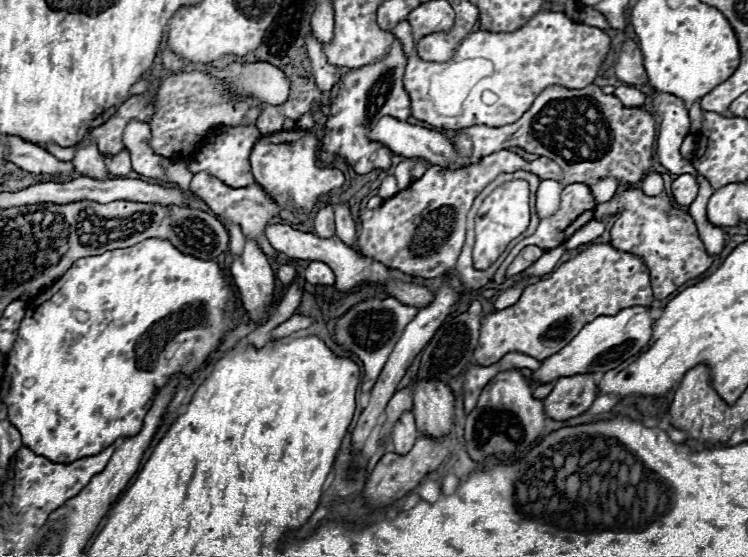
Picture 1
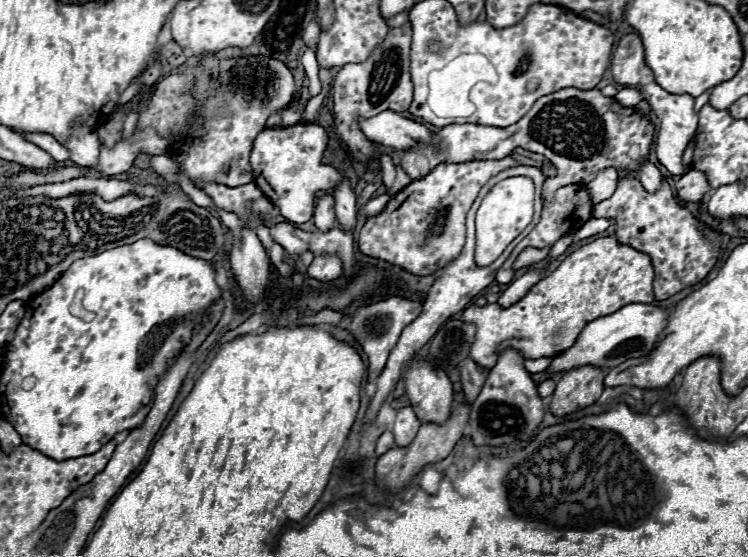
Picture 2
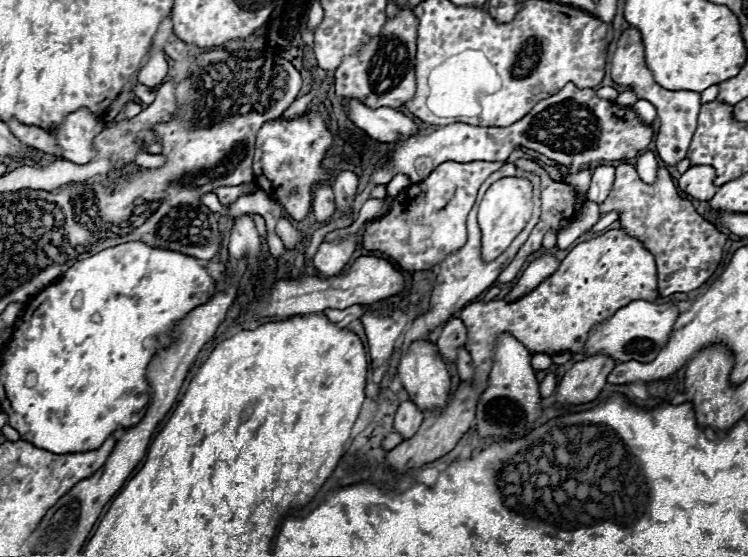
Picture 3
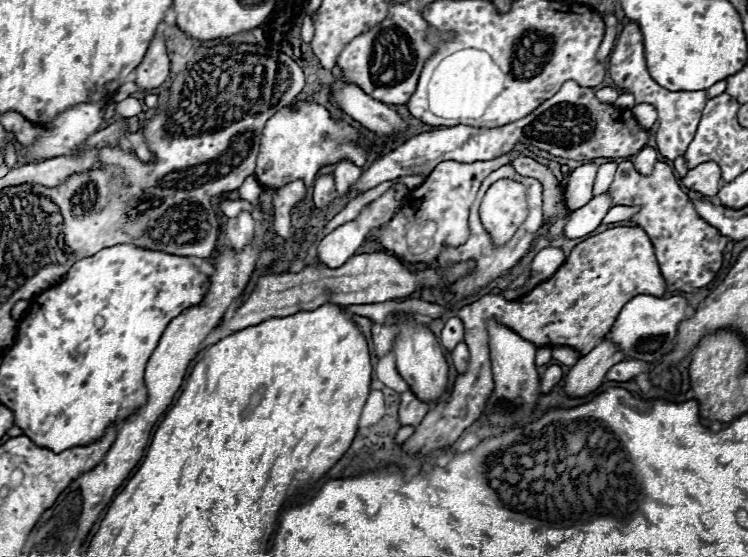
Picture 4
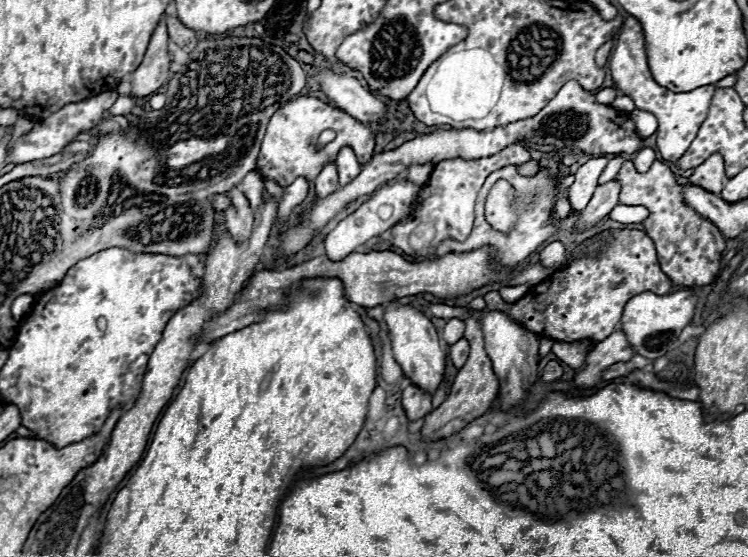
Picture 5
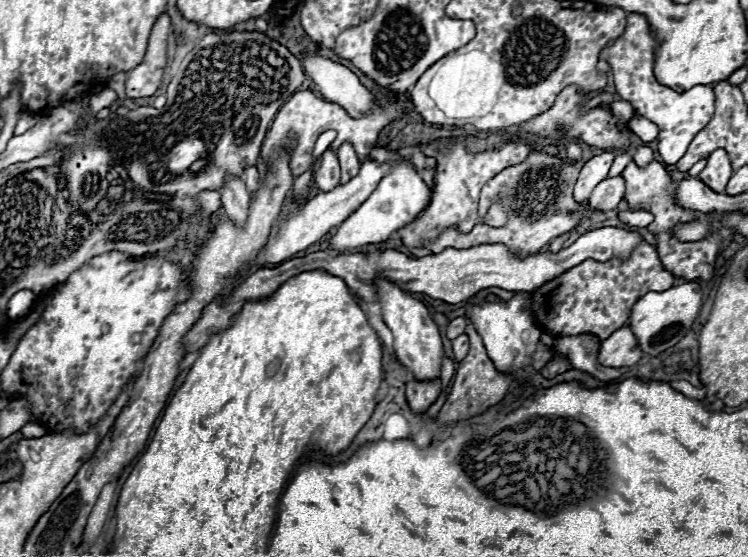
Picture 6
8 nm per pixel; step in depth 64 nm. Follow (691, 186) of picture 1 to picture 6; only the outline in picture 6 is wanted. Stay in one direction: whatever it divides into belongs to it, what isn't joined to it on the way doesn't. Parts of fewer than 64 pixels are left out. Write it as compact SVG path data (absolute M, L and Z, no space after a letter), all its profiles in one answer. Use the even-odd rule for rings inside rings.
M718 148L714 150L710 156L708 156L708 164L706 168L700 172L700 180L704 184L710 184L710 188L714 188L714 192L724 192L728 180L732 176L732 162L730 162L730 156L724 148Z

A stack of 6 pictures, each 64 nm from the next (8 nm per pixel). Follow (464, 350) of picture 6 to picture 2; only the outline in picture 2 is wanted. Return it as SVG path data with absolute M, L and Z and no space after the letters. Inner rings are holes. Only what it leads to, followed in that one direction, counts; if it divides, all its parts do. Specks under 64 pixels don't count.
M464 358L460 362L460 378L462 378L464 394L466 394L468 402L472 402L484 386L484 384L480 384L482 382L482 368L476 366L472 358Z

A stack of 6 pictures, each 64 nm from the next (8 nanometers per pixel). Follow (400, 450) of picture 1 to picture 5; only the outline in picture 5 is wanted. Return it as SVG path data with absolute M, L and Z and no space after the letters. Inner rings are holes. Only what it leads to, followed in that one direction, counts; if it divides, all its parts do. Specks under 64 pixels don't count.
M410 384L402 392L402 406L404 406L410 420L418 420L418 418L426 416L430 412L430 408L432 408L430 404L432 404L432 394L420 390L414 384Z

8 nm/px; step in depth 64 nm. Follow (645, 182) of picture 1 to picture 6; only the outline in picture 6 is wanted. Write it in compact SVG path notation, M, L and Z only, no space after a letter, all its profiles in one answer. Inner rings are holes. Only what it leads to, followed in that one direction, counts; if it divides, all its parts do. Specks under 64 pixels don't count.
M638 146L634 150L634 162L638 166L646 166L650 160L654 160L654 154L652 154L652 150L648 146Z

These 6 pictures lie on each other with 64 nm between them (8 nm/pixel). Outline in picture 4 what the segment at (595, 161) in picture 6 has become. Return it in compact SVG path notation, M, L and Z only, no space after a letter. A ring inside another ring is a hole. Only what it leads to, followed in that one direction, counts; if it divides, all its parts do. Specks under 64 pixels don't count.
M588 162L588 164L578 166L570 174L570 182L566 186L566 204L570 210L578 210L592 200L596 172L598 172L598 164Z

